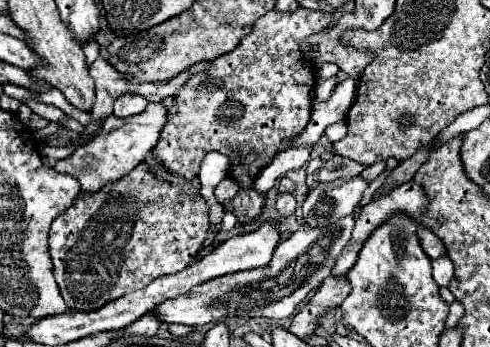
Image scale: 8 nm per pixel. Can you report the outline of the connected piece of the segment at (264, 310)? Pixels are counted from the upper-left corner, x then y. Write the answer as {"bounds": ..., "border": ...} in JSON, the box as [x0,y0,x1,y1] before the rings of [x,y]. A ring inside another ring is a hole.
{"bounds":[154,216,354,326],"border":[[[352,216],[340,218],[332,226],[324,226],[324,228],[300,226],[286,242],[276,246],[274,256],[266,266],[254,268],[254,270],[232,272],[226,276],[218,276],[214,280],[208,280],[192,288],[184,296],[162,302],[160,306],[156,306],[154,312],[158,312],[162,322],[170,322],[170,324],[176,322],[184,326],[212,324],[228,316],[288,318],[294,314],[296,306],[308,296],[308,292],[318,288],[320,282],[332,274],[336,258],[350,242],[352,228],[354,228]]]}

